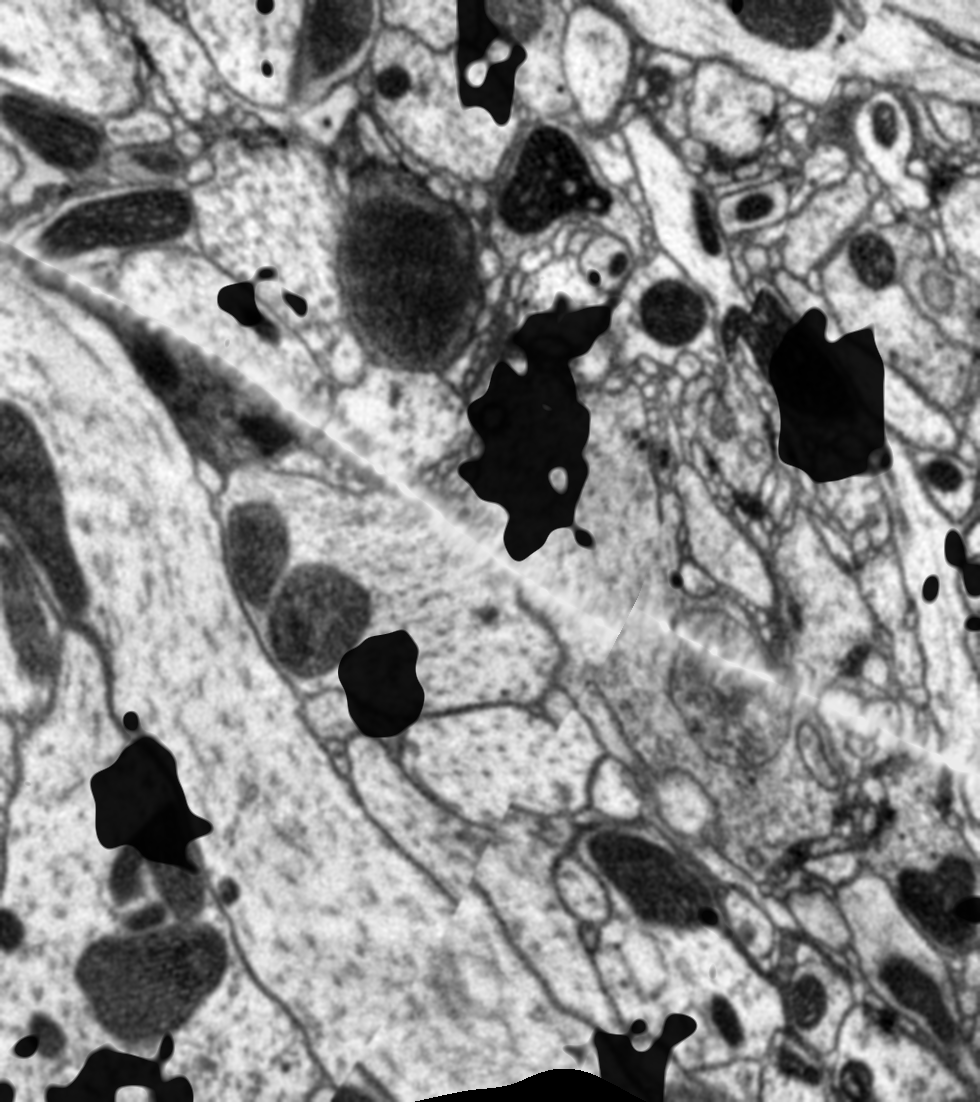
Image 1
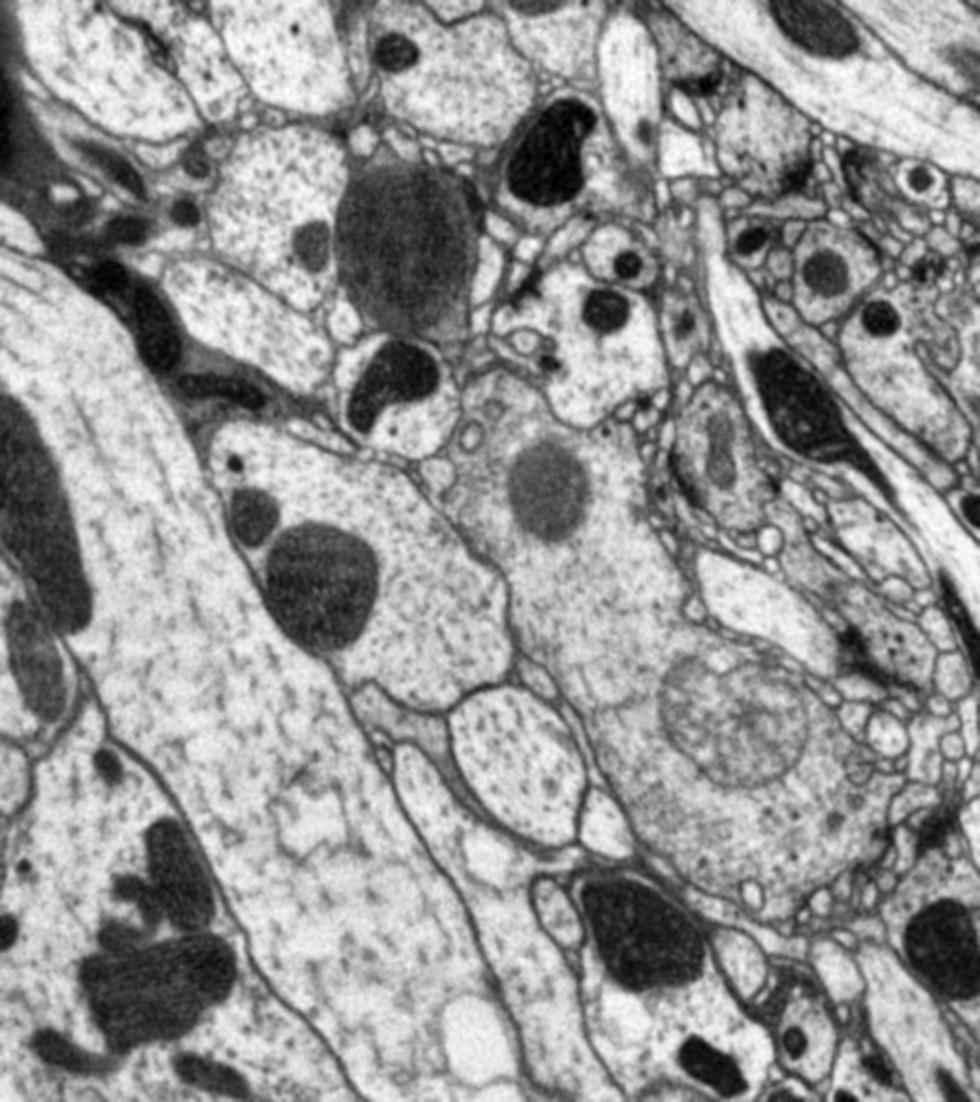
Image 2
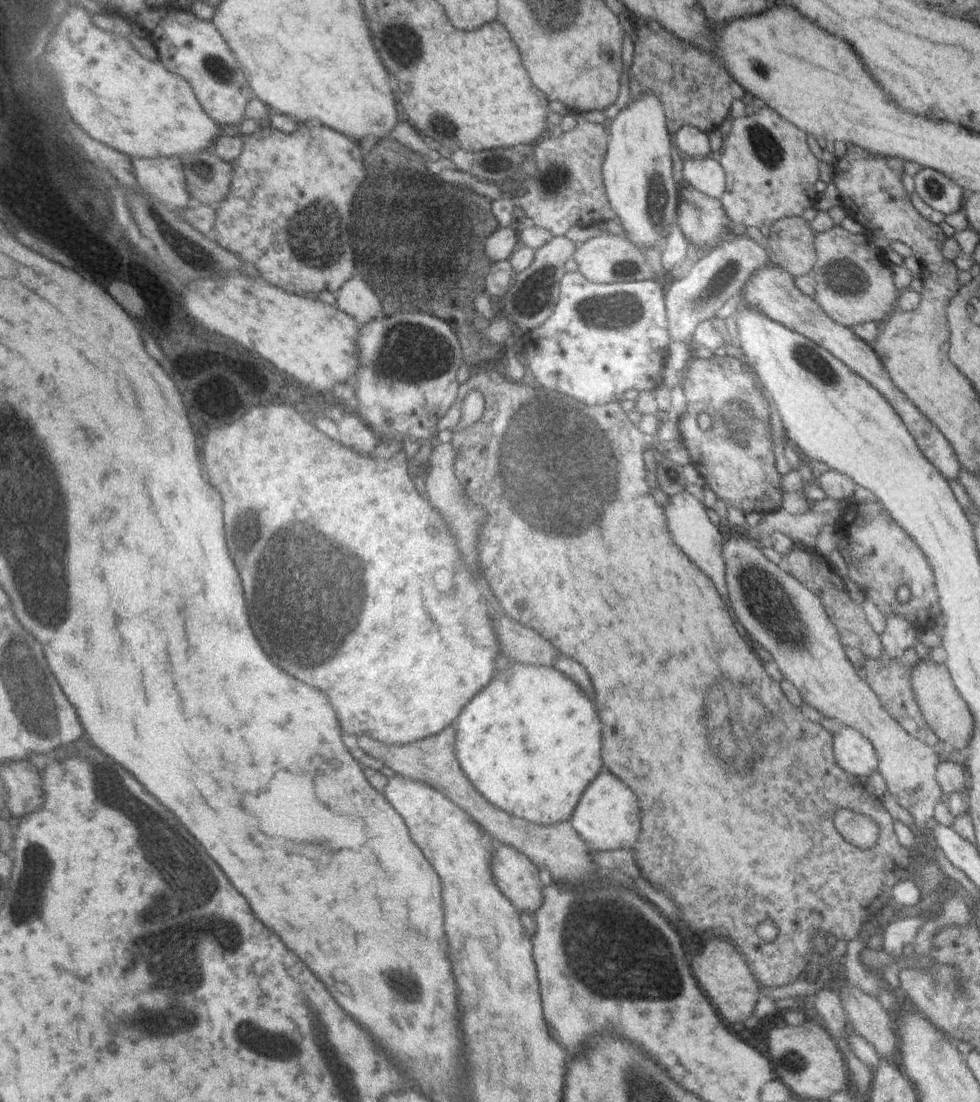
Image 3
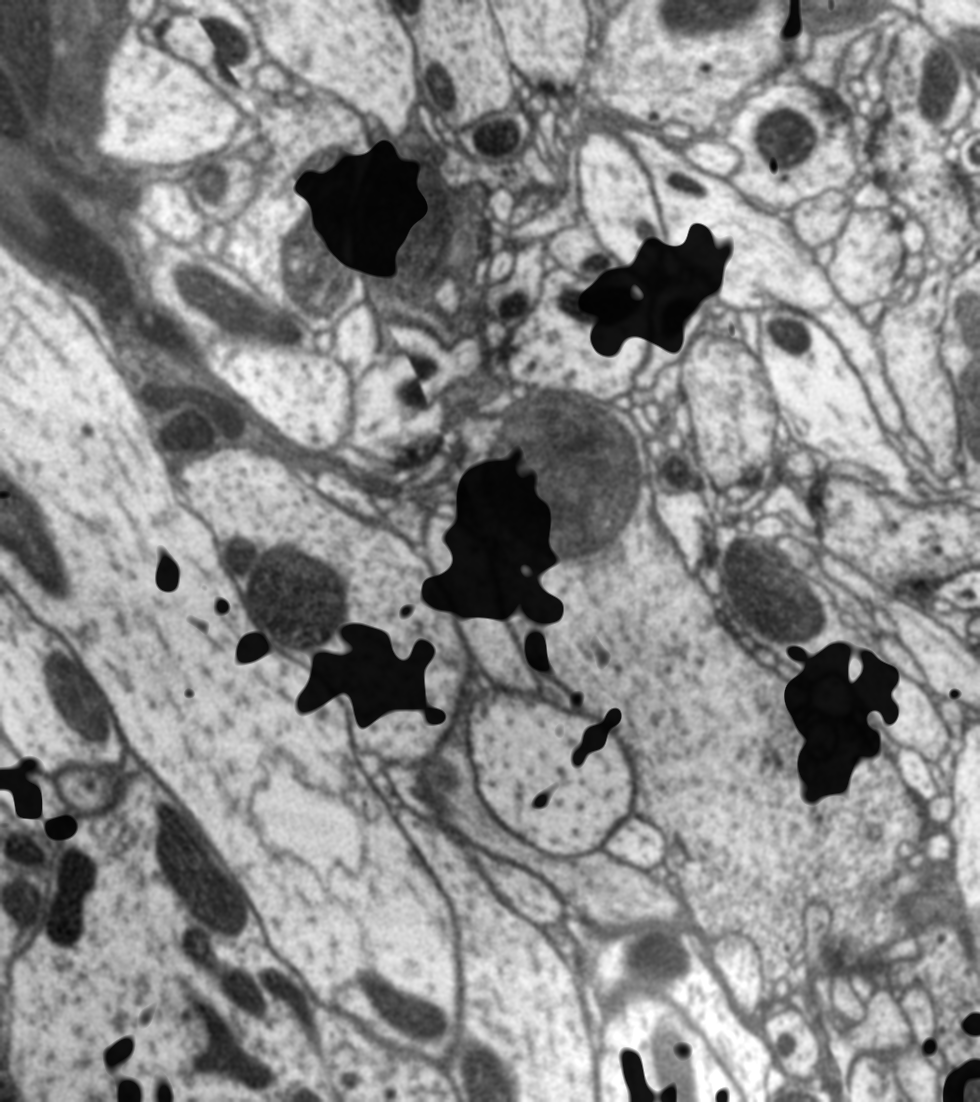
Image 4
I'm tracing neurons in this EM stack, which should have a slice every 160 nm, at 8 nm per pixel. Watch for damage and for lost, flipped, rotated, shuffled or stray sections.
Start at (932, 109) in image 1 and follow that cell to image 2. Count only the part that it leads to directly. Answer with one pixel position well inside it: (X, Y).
(976, 199)

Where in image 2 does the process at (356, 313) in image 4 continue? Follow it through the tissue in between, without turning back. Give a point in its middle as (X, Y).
(345, 325)

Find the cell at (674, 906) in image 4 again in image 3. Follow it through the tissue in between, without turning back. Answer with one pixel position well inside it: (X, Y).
(431, 760)

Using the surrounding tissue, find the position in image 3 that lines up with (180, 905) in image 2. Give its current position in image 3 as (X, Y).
(178, 879)

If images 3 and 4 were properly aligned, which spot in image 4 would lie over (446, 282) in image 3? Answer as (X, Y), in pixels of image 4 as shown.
(435, 279)

